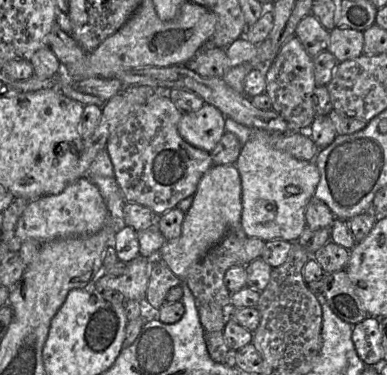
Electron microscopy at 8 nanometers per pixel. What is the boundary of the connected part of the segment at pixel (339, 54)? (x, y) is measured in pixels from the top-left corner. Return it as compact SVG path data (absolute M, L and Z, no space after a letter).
M335 27L329 31L327 51L338 63L360 56L363 54L363 32Z

